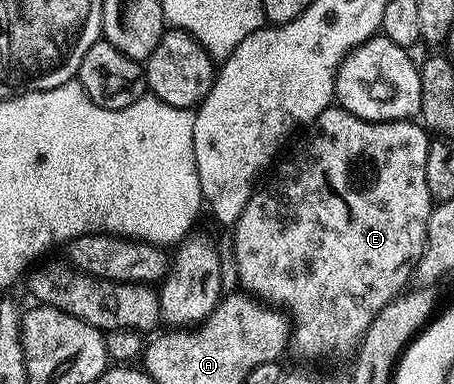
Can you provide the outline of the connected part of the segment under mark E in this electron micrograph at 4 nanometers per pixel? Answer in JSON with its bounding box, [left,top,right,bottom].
[233,106,435,354]

